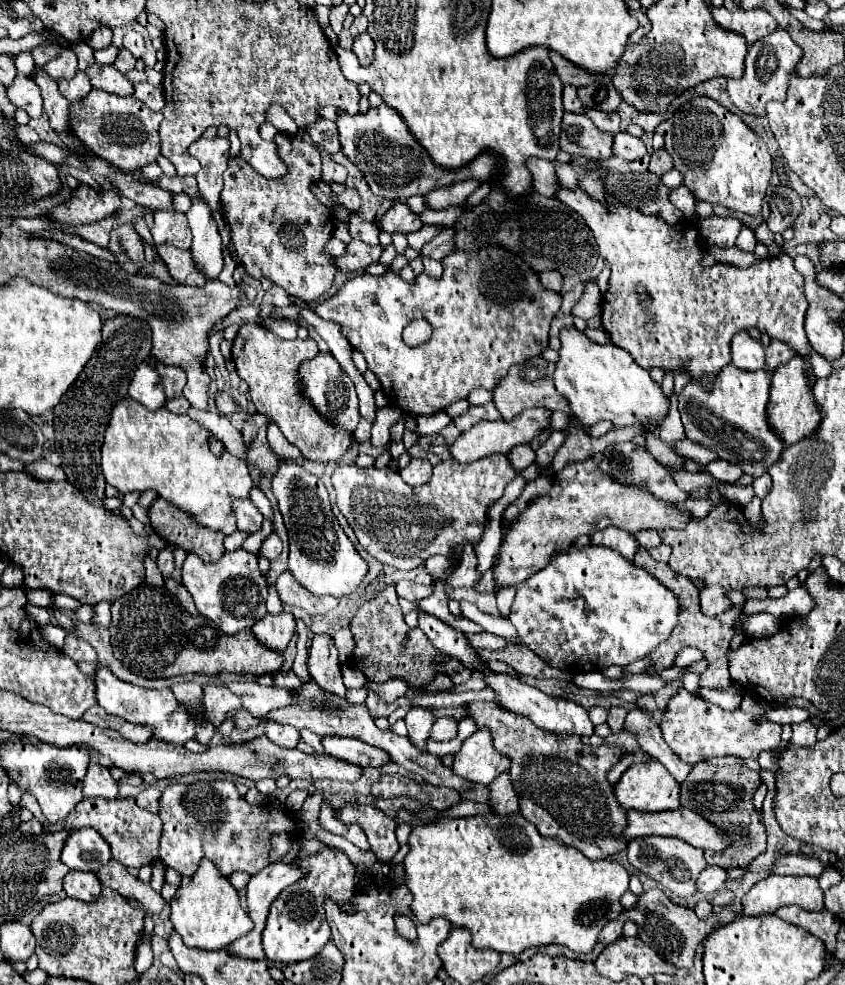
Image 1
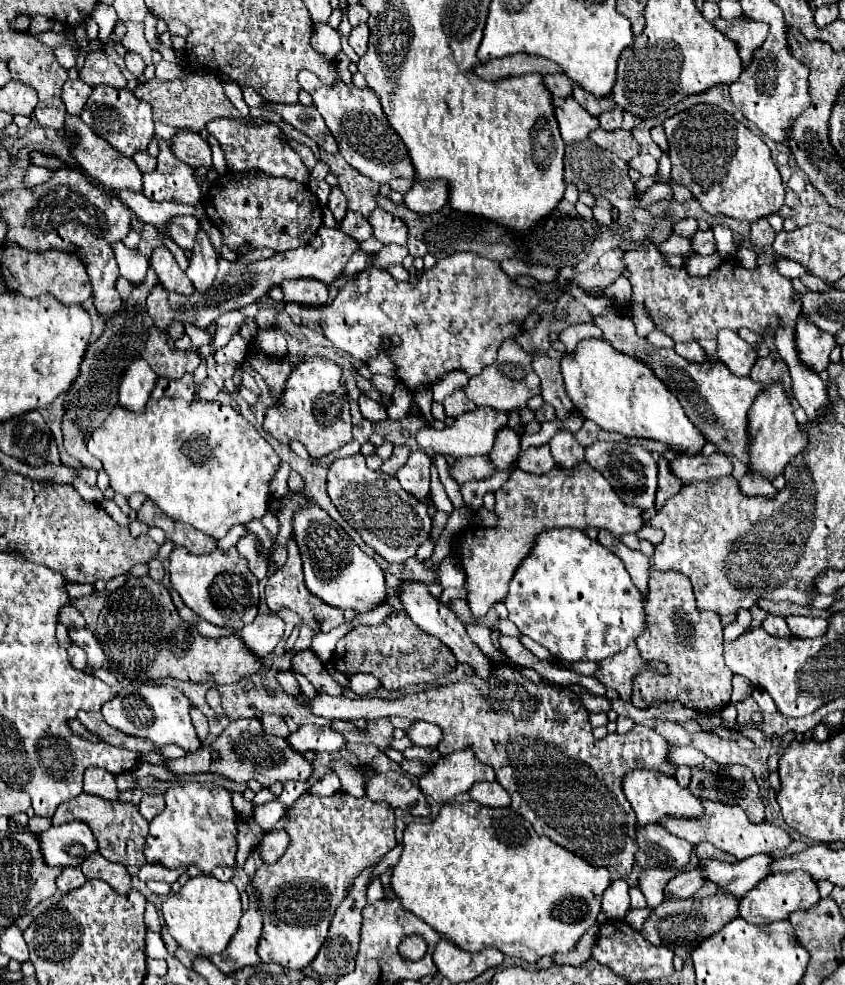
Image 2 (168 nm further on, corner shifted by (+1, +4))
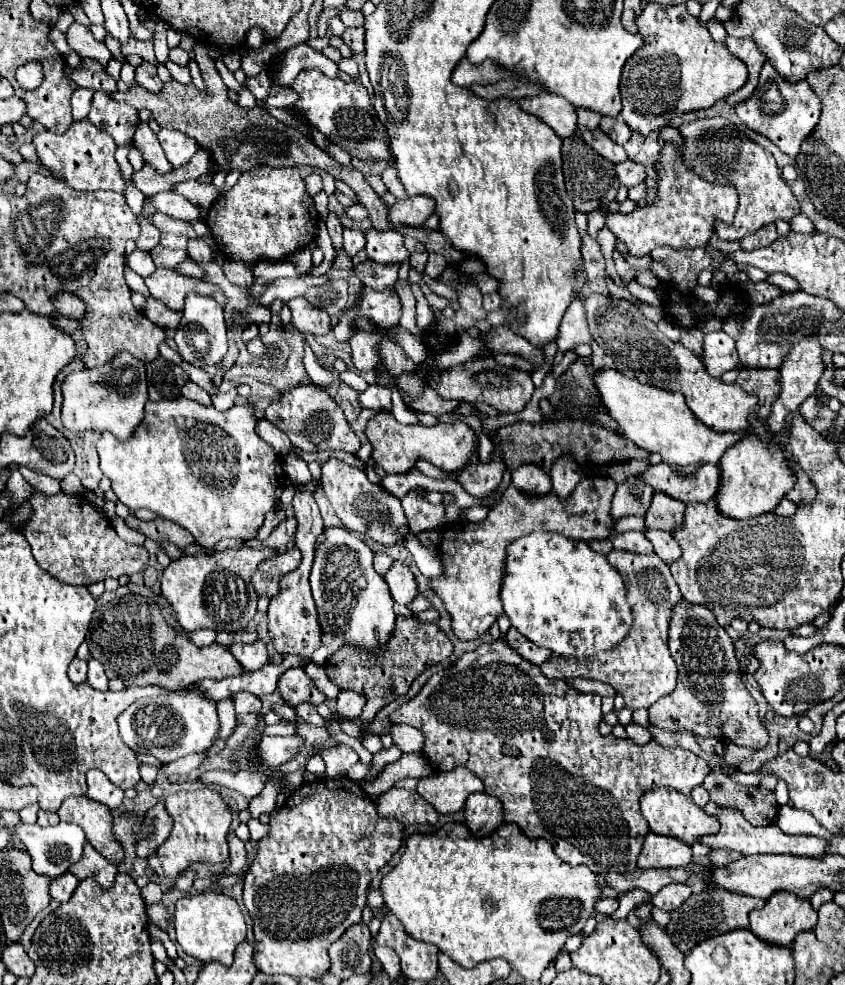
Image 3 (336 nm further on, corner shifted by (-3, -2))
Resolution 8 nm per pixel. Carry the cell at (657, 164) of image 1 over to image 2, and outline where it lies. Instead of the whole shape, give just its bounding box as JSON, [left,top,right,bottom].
[628,154,658,176]

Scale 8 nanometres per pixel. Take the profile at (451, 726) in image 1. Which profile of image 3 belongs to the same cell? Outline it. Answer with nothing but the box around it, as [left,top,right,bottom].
[390,726,424,754]

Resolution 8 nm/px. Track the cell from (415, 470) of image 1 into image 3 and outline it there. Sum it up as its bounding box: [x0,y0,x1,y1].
[402,490,446,534]

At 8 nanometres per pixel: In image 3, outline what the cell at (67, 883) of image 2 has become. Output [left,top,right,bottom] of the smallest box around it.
[50,872,78,902]

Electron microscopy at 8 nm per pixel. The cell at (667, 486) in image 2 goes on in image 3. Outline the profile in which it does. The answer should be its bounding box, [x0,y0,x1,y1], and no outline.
[644,492,686,532]

